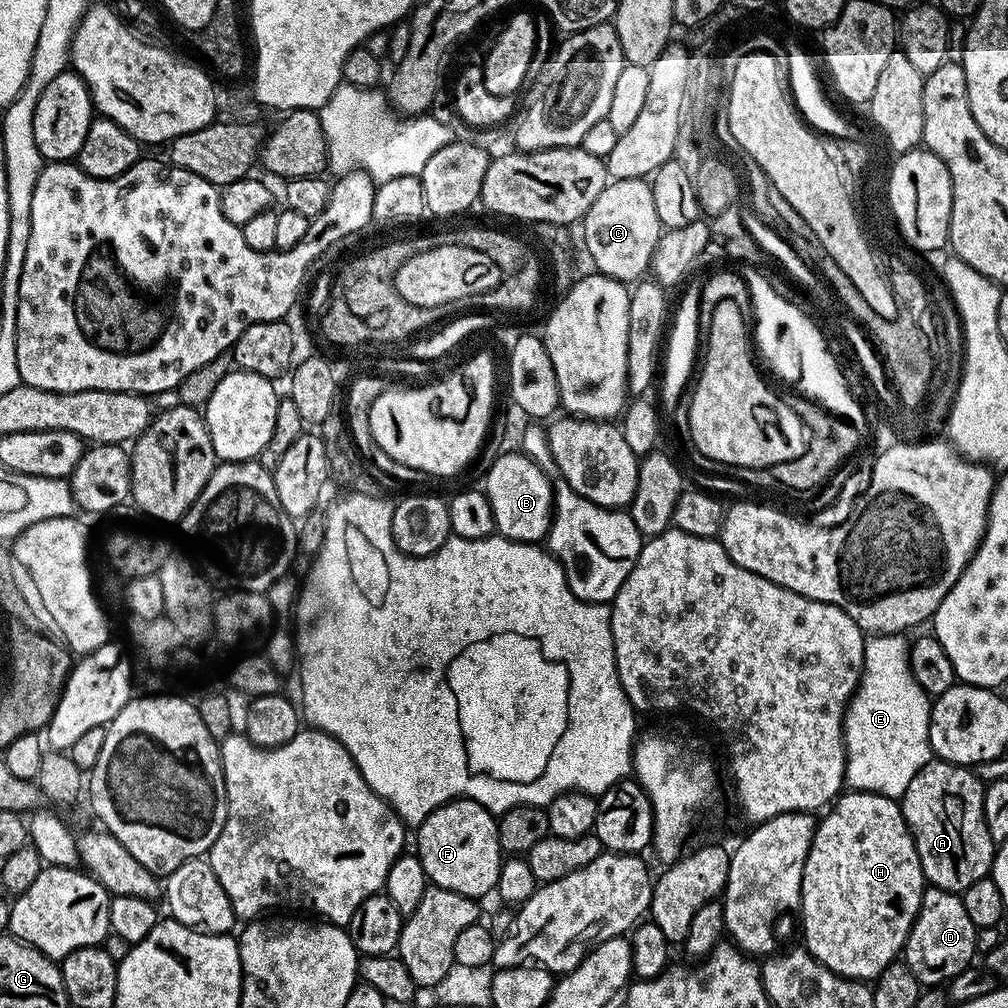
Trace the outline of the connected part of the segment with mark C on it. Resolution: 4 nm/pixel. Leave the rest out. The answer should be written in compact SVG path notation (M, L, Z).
M647 179L612 180L594 198L594 206L584 215L582 227L588 256L596 263L599 275L621 282L639 281L652 267L654 246L662 231L651 183Z

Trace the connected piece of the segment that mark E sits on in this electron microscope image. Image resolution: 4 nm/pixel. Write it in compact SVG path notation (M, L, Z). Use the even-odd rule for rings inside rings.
M872 634L864 641L864 673L860 675L860 684L856 687L856 692L848 702L848 708L844 712L844 779L849 789L857 792L876 792L880 796L891 796L899 798L904 795L906 786L910 786L910 778L918 774L922 766L926 766L928 761L933 759L934 753L930 746L930 714L932 713L932 700L924 687L918 683L912 673L912 667L908 661L909 641L900 634Z

